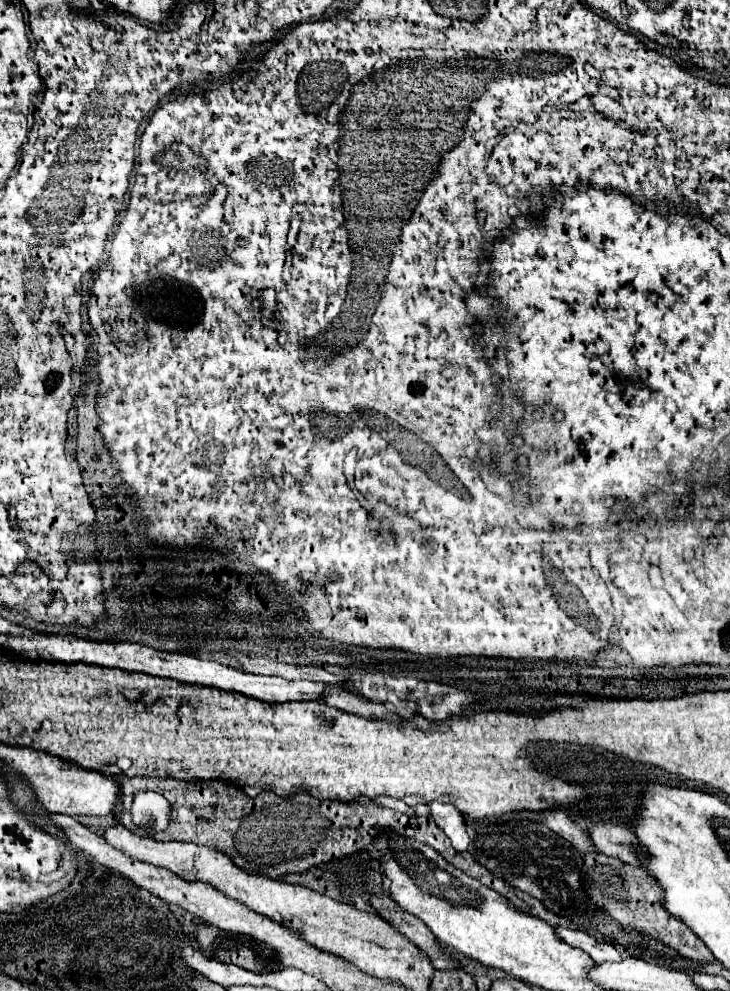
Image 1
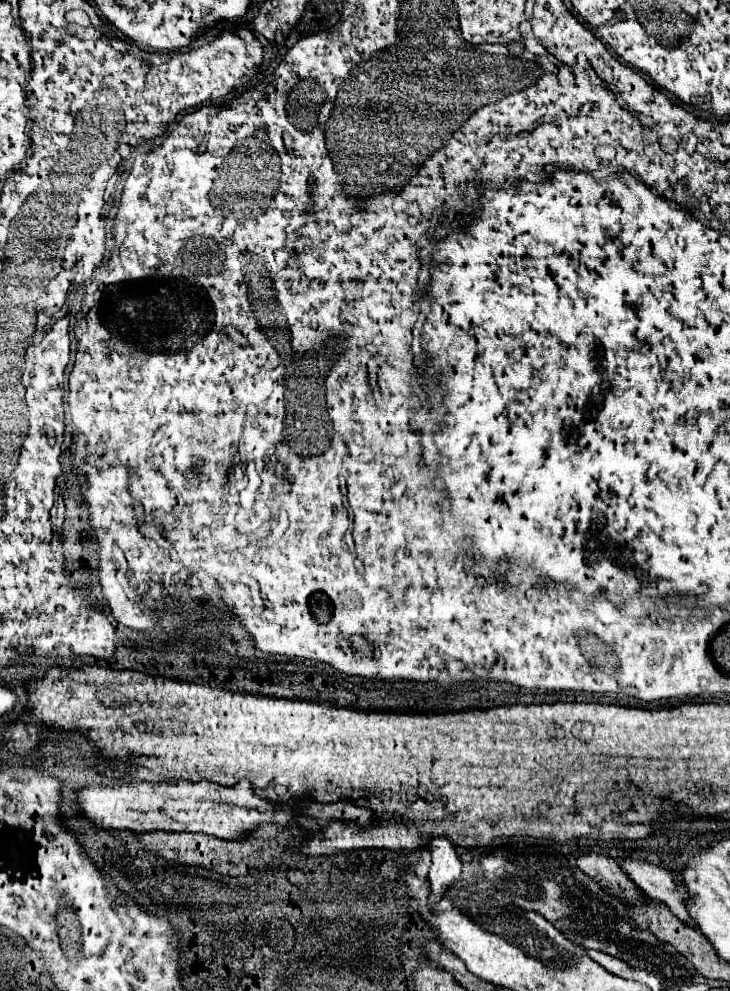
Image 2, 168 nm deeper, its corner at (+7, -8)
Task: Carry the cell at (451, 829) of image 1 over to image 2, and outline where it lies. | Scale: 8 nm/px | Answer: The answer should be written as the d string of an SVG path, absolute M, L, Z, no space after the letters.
M445 836L431 838L429 852L433 856L433 864L429 870L429 882L431 882L429 904L433 904L433 900L437 900L437 896L441 896L441 892L445 892L449 884L459 880L461 860L455 852L455 846Z

